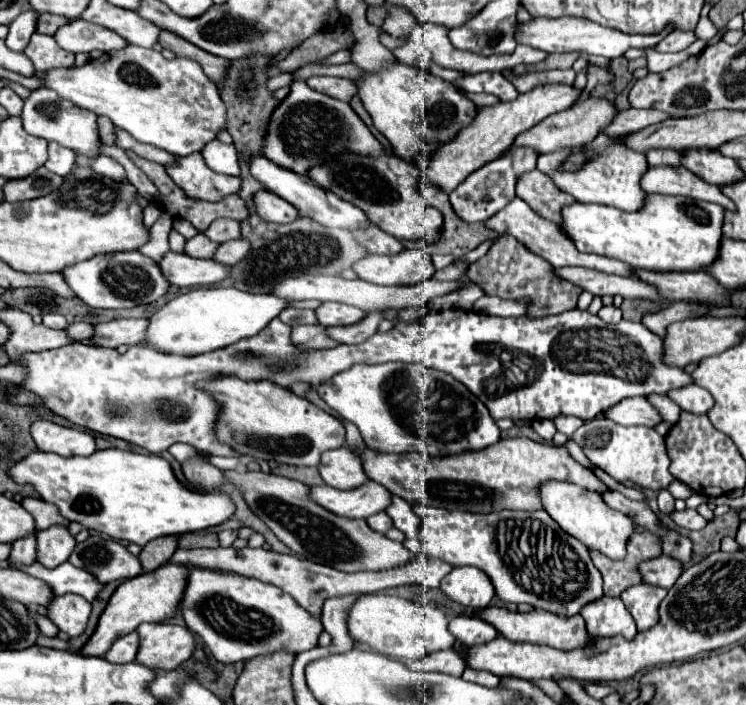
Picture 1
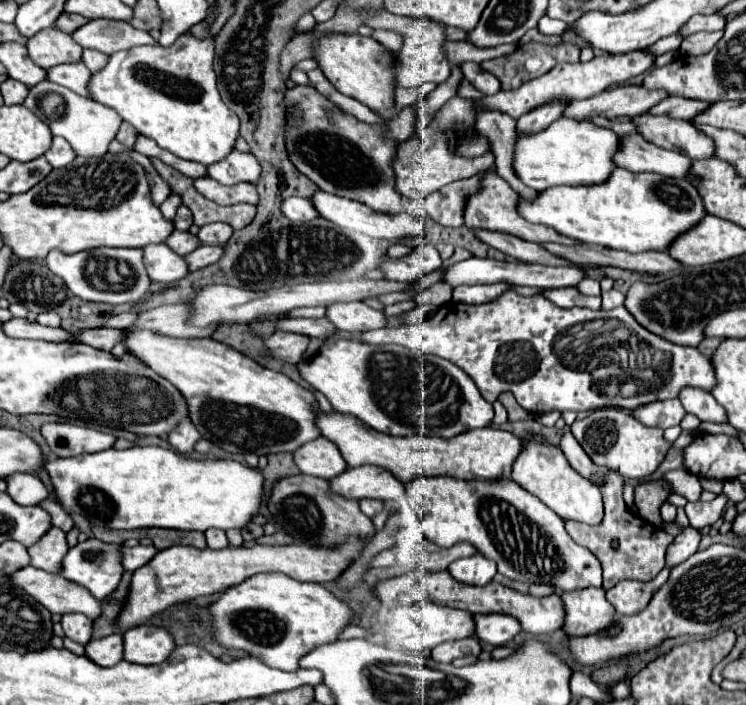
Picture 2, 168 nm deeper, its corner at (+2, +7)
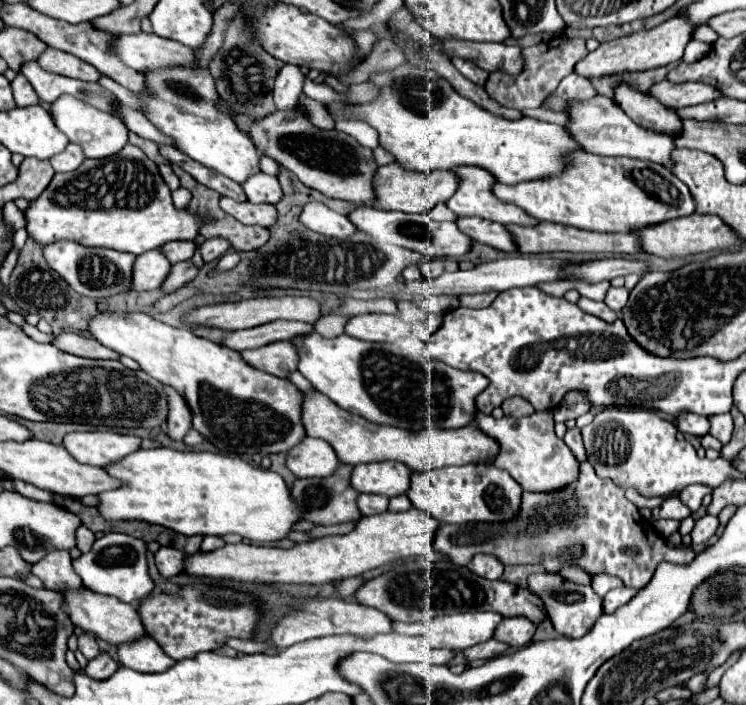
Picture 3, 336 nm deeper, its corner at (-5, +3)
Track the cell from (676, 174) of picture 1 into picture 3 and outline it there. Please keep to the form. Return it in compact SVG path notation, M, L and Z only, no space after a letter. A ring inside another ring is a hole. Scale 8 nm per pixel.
M595 96L591 100L573 100L573 104L567 104L565 114L569 116L567 130L573 140L577 140L587 152L601 154L601 156L629 156L639 160L649 160L663 164L665 168L671 168L671 150L673 140L669 140L667 134L647 130L639 124L635 124L621 108L607 96Z

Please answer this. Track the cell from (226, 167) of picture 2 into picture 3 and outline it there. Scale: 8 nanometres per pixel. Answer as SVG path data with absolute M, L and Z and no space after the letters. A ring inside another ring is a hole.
M259 172L257 176L251 176L243 190L253 204L277 204L283 198L283 190L279 186L279 180L275 176L269 176L265 172Z

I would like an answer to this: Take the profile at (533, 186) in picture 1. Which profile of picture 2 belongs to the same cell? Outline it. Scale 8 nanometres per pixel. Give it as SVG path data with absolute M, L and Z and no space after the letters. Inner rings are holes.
M480 112L476 120L478 132L482 132L496 156L496 174L502 176L522 198L534 200L540 192L522 184L514 172L514 144L516 144L516 120L502 112Z

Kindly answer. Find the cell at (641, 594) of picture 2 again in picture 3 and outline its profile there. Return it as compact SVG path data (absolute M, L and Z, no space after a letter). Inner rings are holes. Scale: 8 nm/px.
M617 588L613 592L607 592L607 596L603 598L603 614L613 614L619 606L623 606L625 602L631 600L631 596L635 594L633 588Z

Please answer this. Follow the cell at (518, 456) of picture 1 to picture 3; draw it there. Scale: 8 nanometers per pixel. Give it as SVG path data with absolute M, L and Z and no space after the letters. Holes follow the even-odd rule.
M317 390L303 392L303 404L301 404L301 422L307 432L307 436L327 440L331 448L335 450L337 458L343 464L363 464L363 462L385 462L385 460L397 460L407 464L413 472L417 470L433 470L443 466L461 466L469 462L491 462L497 454L495 440L481 434L477 426L469 424L455 430L437 430L427 428L421 432L409 432L405 428L397 426L381 426L375 422L369 422L361 416L355 416L343 408L339 408L333 400L329 400L325 394Z

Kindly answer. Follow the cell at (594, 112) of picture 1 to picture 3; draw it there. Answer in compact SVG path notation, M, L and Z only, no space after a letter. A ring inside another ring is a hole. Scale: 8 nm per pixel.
M663 80L651 88L651 94L655 94L667 108L683 108L683 106L695 106L703 102L711 102L721 98L721 90L709 86L709 84L675 84L669 80Z

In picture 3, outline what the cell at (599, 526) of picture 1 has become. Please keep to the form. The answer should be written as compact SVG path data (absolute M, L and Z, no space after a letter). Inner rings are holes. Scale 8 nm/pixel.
M477 412L475 418L477 428L491 436L499 444L499 452L493 458L493 464L499 468L505 468L513 480L521 484L523 490L529 492L549 492L553 488L561 488L573 480L577 480L577 458L569 448L565 448L565 442L555 436L553 432L553 412L533 412L531 416L513 418L493 418L489 414Z

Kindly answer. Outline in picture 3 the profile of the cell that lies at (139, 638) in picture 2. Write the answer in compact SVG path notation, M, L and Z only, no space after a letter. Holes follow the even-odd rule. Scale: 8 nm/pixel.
M143 636L137 644L123 644L117 650L117 656L123 666L137 672L163 672L175 664L175 660L165 656L151 636Z

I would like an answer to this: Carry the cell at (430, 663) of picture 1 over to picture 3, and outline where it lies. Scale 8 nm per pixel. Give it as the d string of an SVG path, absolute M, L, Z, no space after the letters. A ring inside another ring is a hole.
M491 638L491 640L483 642L483 644L477 644L477 646L467 648L465 650L465 658L469 662L475 662L475 660L491 660L491 658L497 658L497 656L501 656L505 652L509 652L509 646L503 644L503 642L499 642L499 640L495 640L495 638Z

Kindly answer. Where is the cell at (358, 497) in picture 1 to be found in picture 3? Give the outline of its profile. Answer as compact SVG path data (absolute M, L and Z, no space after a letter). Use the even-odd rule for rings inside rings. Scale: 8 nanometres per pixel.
M371 462L357 464L351 482L357 492L383 494L391 498L409 490L409 476L411 470L403 462Z

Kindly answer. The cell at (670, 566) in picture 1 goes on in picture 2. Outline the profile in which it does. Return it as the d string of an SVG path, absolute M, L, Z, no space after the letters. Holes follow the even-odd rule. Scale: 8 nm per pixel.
M688 526L668 546L668 552L666 552L666 568L674 568L674 566L682 564L684 560L688 560L698 550L698 544L700 544L700 532L696 528L690 528Z

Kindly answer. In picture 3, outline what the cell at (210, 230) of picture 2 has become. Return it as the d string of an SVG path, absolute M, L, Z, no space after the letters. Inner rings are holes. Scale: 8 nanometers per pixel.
M221 238L205 240L205 242L199 246L199 252L201 252L201 258L203 258L205 264L221 258L227 250L229 250L229 244L225 244L225 240L221 240Z

